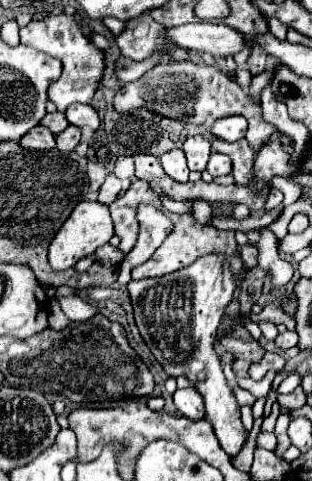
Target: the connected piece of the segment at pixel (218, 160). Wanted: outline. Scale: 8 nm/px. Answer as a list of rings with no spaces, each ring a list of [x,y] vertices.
[[[213,152],[211,158],[209,158],[209,164],[207,164],[207,172],[209,172],[211,176],[225,176],[225,174],[231,174],[229,156],[223,156],[223,154]]]

